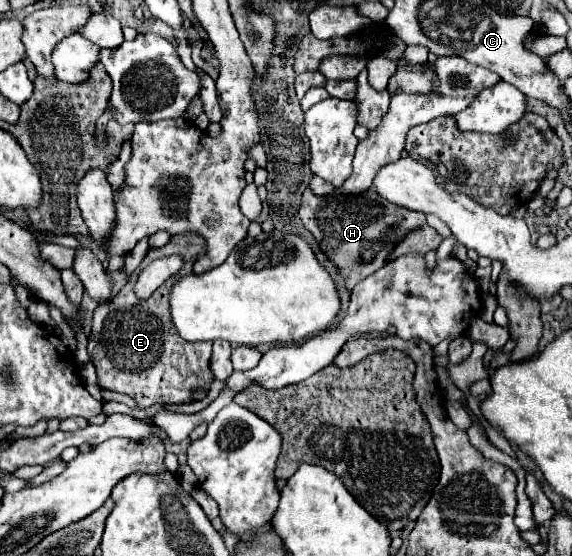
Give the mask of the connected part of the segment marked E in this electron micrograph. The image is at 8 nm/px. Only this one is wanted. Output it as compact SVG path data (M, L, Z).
M178 233L164 247L150 249L136 273L128 279L122 291L102 305L92 315L92 333L88 337L88 355L96 367L98 383L104 389L124 393L136 401L140 409L148 409L154 403L192 403L190 393L208 389L214 383L210 369L212 341L182 341L174 325L170 325L170 289L178 283L178 273L164 281L148 299L140 299L134 293L138 275L156 259L166 255L182 255L184 267L180 273L190 275L192 265L206 253L206 239L198 233Z

